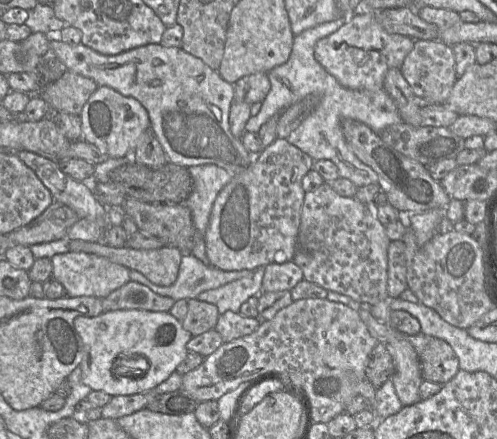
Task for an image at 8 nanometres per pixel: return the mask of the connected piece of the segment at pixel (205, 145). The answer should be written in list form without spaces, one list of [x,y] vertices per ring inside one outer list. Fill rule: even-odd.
[[[52,37],[50,53],[62,62],[67,70],[92,79],[98,87],[108,86],[124,96],[137,99],[148,111],[151,128],[168,162],[184,167],[214,164],[232,175],[245,171],[253,162],[255,155],[245,148],[241,138],[235,137],[230,129],[229,114],[234,101],[234,85],[225,81],[218,71],[210,68],[200,58],[185,52],[181,47],[148,44],[118,55],[103,55],[82,43],[70,45],[58,37]]]

